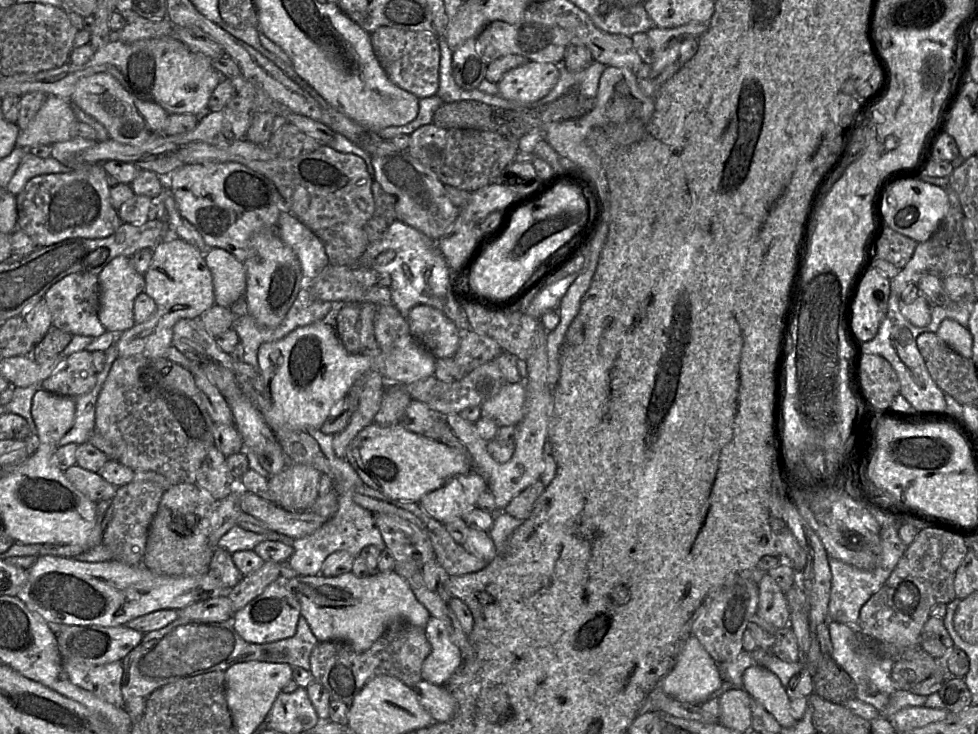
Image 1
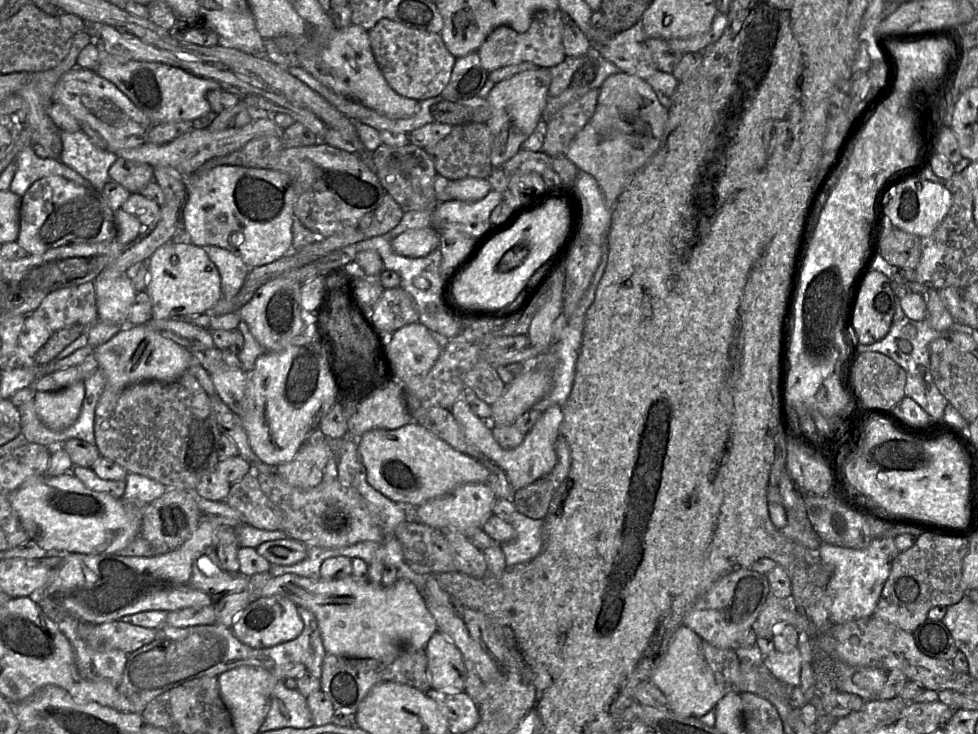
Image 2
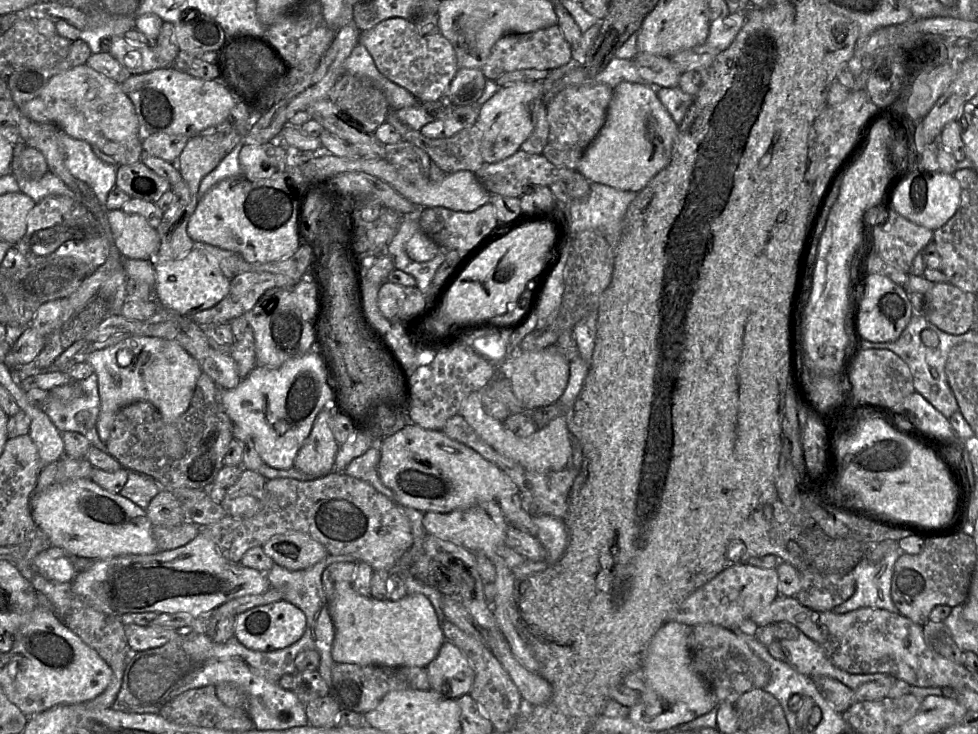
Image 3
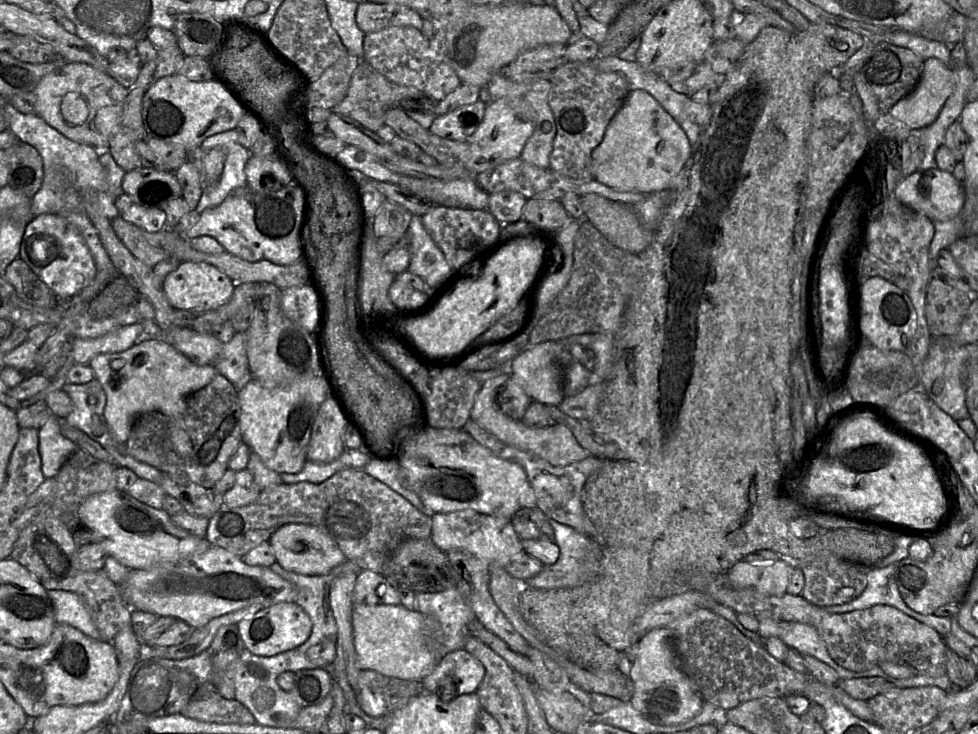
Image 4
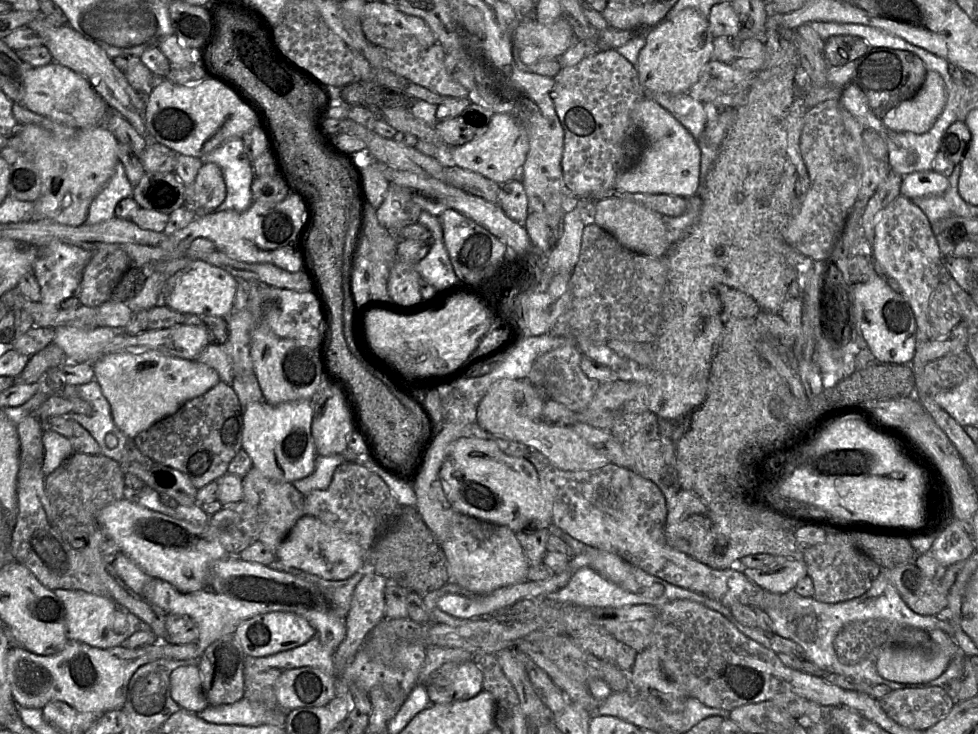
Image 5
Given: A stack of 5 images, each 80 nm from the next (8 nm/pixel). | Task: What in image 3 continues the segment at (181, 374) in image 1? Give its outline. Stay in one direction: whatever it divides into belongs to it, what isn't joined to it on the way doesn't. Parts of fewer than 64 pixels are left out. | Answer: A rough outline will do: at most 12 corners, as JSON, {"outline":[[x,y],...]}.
{"outline":[[204,372],[189,408],[116,414],[106,451],[166,489],[203,490],[234,423]]}

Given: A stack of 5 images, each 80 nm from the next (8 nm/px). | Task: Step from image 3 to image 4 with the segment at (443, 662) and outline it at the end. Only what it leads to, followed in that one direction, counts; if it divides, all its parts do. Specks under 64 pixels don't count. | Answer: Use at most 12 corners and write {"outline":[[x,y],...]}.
{"outline":[[465,649],[446,654],[423,679],[441,698],[476,693],[484,665]]}

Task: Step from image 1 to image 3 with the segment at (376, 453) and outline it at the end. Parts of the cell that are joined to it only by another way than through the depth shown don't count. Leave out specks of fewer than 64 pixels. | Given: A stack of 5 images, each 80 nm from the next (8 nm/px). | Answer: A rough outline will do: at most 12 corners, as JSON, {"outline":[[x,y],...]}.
{"outline":[[441,430],[382,438],[397,502],[451,512],[519,494],[506,472]]}

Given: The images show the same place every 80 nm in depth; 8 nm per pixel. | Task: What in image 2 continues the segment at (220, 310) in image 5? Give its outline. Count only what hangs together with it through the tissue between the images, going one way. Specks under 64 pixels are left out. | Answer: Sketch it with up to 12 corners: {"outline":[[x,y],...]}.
{"outline":[[165,243],[147,262],[152,319],[198,316],[221,298],[205,249]]}

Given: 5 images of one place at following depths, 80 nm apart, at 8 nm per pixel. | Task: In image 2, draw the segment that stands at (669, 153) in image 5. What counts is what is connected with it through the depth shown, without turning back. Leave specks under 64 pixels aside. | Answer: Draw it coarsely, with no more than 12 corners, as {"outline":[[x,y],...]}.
{"outline":[[622,71],[564,156],[612,208],[661,148],[669,108]]}

